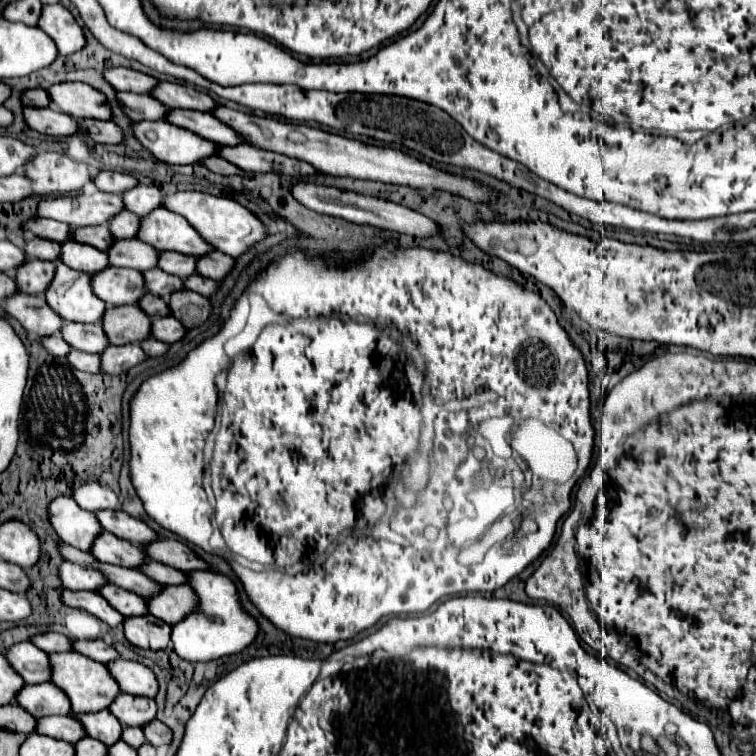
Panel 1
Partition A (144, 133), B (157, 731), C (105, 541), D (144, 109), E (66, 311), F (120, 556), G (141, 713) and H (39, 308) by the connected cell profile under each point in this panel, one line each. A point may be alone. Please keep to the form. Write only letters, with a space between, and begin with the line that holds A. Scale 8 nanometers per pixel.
A
B
C F
D
E
G
H

